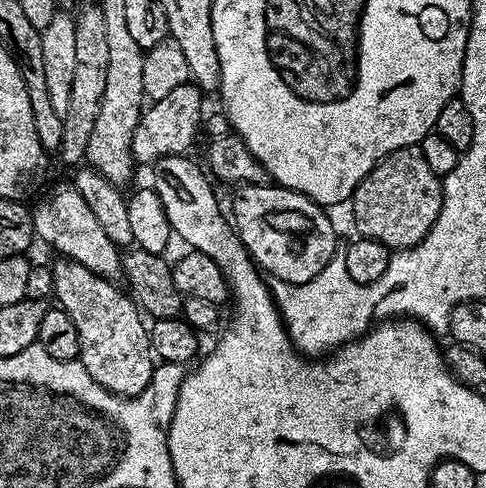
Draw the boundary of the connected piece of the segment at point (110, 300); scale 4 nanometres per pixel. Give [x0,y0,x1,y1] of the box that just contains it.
[52,260,154,398]

